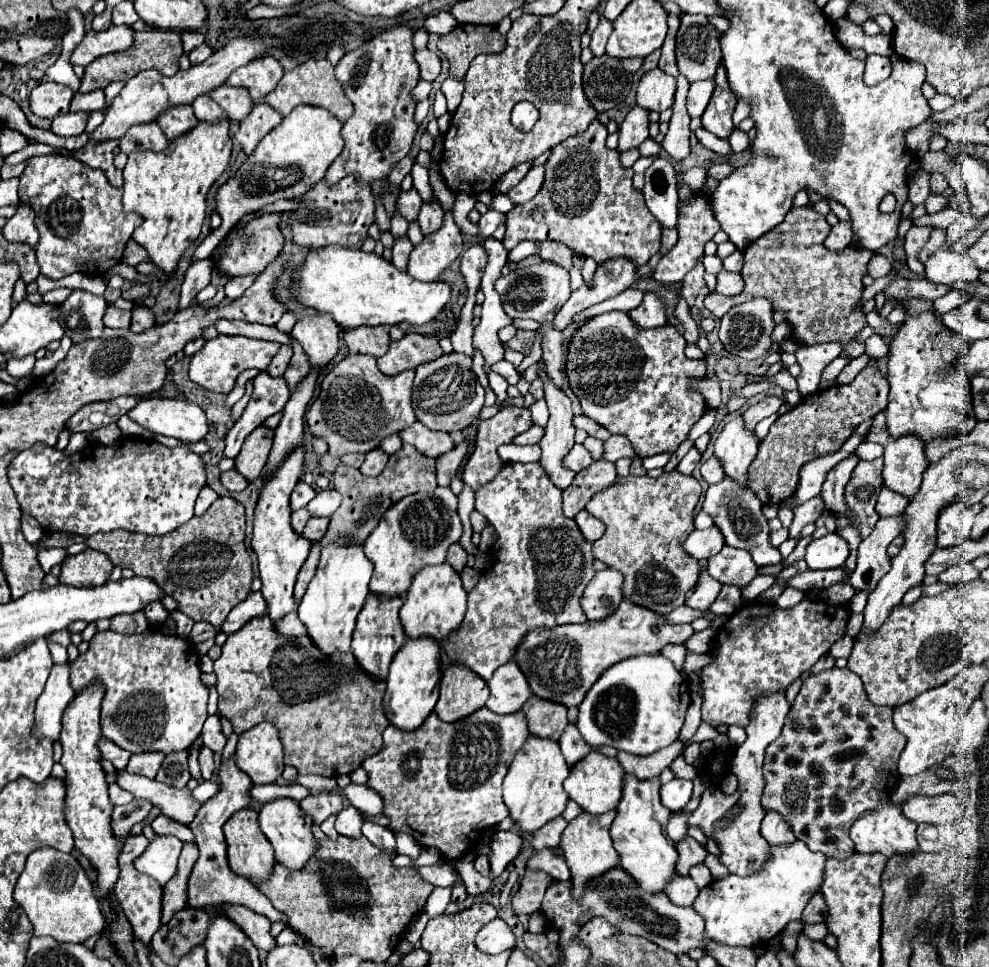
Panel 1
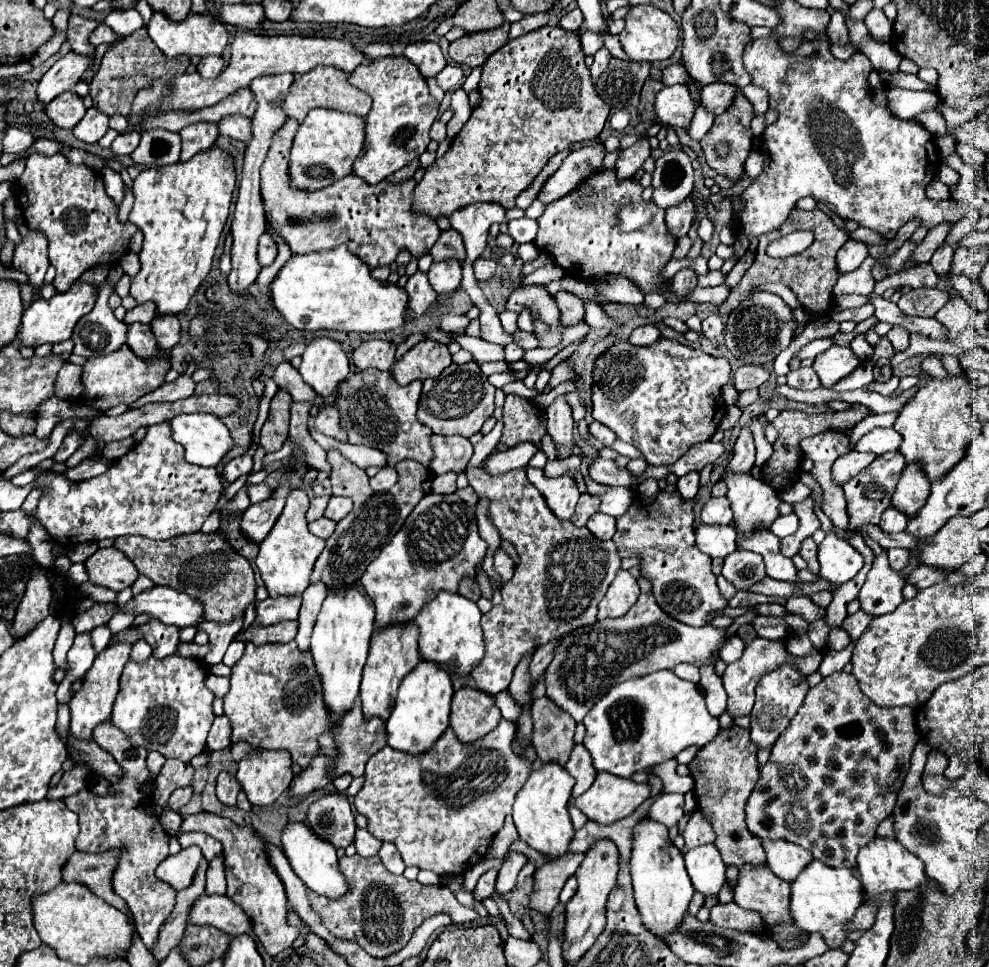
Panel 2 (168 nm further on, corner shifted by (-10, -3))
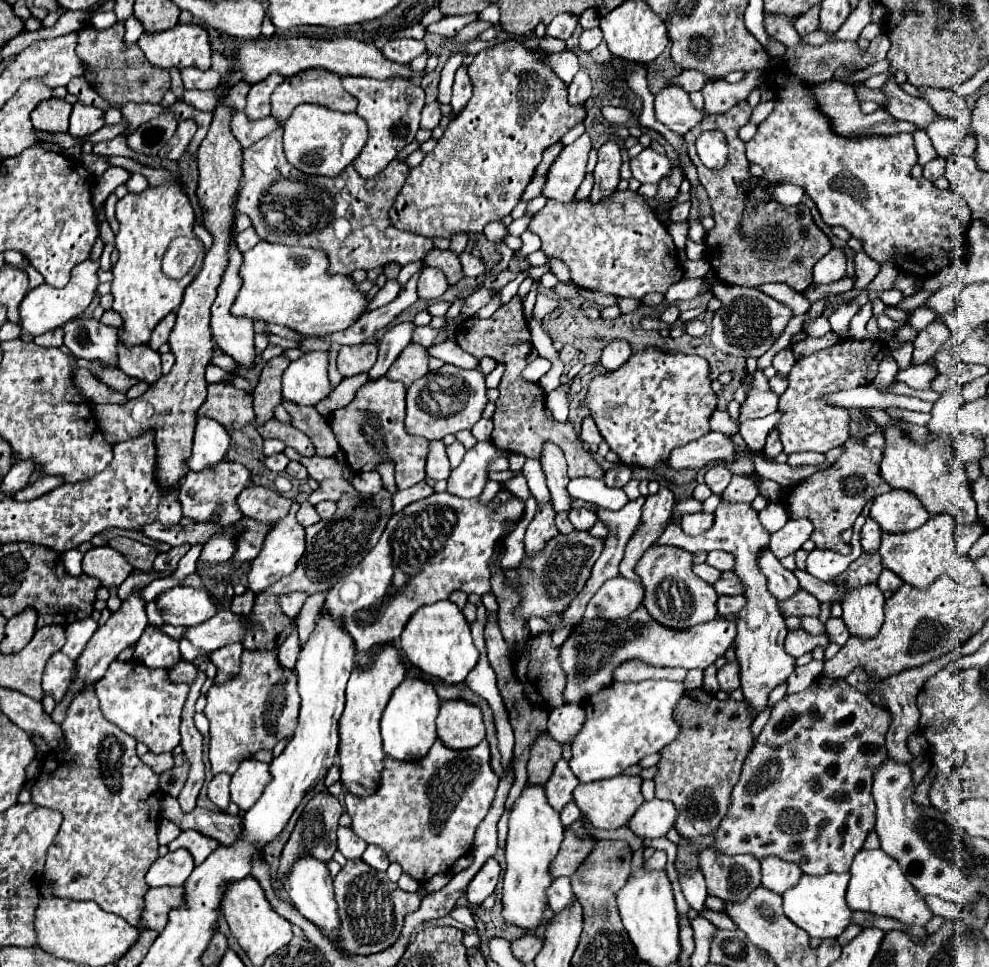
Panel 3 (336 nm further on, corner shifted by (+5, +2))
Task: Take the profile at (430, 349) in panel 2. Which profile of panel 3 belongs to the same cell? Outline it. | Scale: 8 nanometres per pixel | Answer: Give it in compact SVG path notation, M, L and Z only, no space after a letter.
M411 343L403 349L403 353L397 357L397 361L389 367L387 379L401 381L409 387L409 383L413 383L413 381L427 375L427 371L429 371L427 363L429 363L427 349L421 347L421 345Z

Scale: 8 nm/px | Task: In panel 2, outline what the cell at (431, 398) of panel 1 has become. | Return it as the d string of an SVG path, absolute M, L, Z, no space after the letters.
M470 360L466 364L450 364L438 378L424 380L424 388L418 404L418 420L432 428L434 434L460 434L470 438L476 434L484 420L494 412L494 386L480 372L480 364Z

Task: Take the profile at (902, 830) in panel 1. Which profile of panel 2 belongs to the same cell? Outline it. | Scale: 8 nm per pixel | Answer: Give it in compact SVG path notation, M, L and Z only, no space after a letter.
M872 838L872 844L866 844L858 852L858 870L862 874L862 884L868 894L882 894L882 892L898 892L898 890L912 890L924 882L924 862L918 860L916 854L908 852L898 840L894 838Z

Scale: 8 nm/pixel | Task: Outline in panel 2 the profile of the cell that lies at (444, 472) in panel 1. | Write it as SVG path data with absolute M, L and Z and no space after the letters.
M446 472L444 476L436 476L432 484L432 492L436 494L452 494L456 490L456 472Z

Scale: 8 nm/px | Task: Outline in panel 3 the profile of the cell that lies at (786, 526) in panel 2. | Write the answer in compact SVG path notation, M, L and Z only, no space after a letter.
M769 503L763 511L759 511L759 521L767 531L775 533L787 523L787 513L781 503Z

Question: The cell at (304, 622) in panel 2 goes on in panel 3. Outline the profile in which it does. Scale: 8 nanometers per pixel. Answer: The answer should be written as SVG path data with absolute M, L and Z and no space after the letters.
M293 625L293 633L279 647L279 661L287 669L293 669L295 667L295 661L297 661L297 651L299 651L299 637L297 637L297 627Z

